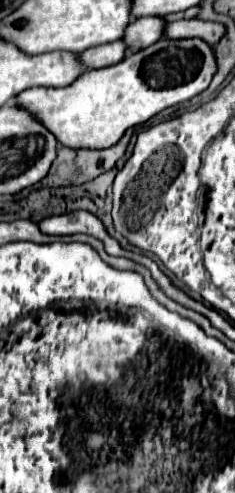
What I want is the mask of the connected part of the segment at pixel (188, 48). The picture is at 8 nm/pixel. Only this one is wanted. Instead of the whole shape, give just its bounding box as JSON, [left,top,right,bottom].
[16,39,216,149]

